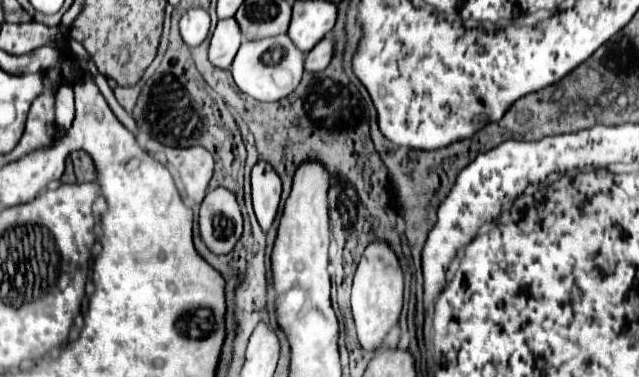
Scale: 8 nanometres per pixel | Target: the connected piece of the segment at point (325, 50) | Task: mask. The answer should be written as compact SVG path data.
M324 37L324 39L306 55L304 69L310 71L310 73L322 71L322 69L328 67L330 57L332 57L332 39L330 39L330 37Z

